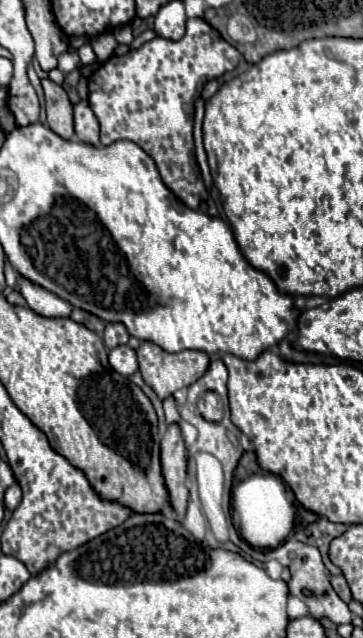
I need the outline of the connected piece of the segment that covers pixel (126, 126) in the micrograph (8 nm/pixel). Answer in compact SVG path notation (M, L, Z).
M190 18L188 30L182 40L170 42L164 38L154 38L142 44L138 50L130 50L124 56L110 56L88 80L88 104L94 116L100 122L100 142L112 144L122 138L132 138L156 164L162 182L166 188L188 208L198 210L200 204L206 200L208 190L202 180L202 172L198 174L198 162L194 156L194 138L192 138L192 116L194 116L194 102L202 92L202 86L222 76L228 70L238 66L240 52L228 44L218 30L214 30L204 18Z

